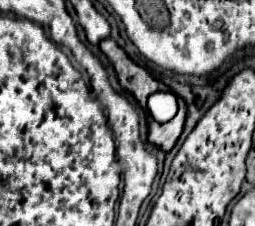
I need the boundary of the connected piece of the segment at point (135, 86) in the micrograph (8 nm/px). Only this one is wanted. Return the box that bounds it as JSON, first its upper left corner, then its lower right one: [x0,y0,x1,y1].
[99,38,165,106]

